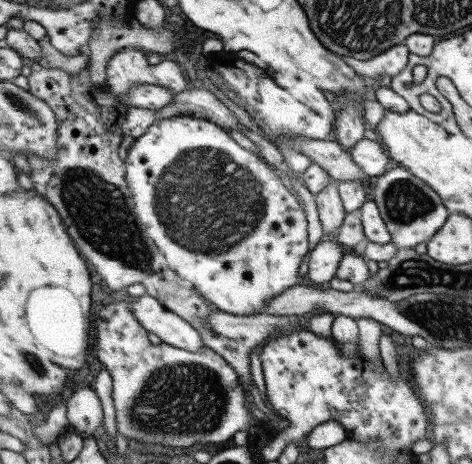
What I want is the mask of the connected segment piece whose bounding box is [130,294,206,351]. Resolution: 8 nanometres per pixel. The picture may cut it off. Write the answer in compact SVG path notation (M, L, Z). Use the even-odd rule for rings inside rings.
M144 294L130 304L133 314L148 332L157 335L162 345L190 351L204 349L203 339L188 320L163 306L154 296Z

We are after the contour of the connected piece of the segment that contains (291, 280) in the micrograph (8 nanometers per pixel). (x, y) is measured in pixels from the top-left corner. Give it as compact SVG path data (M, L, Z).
M190 116L155 122L129 149L126 178L146 238L154 240L169 266L193 283L215 309L243 316L261 314L271 299L307 283L298 272L311 248L302 202L283 184L277 170L239 146L221 125Z

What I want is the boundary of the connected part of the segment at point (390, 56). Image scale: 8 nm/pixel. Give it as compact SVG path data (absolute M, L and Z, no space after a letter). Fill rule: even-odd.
M399 43L387 47L387 50L372 56L369 60L357 60L349 56L340 57L358 75L370 80L381 74L394 77L406 65L408 54L404 43Z

